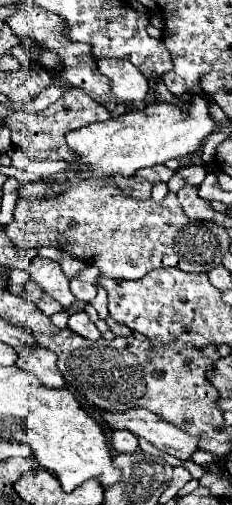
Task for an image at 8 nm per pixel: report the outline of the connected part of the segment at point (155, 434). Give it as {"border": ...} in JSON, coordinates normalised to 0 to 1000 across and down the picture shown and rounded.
{"border":[[[608,806],[556,810],[539,818],[444,814],[444,834],[478,850],[547,850],[591,865],[634,869],[677,889],[780,913],[823,913],[823,901],[858,893],[858,865],[823,865],[789,857],[789,850],[772,850],[763,842],[703,834],[685,822]]]}

